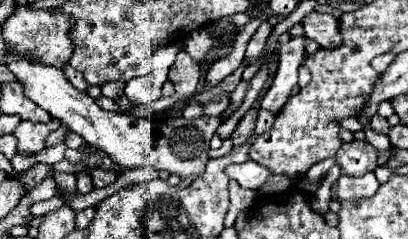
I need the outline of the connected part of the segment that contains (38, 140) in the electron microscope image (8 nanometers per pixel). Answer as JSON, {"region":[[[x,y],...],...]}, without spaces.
{"region":[[[22,121],[22,125],[16,127],[16,139],[18,139],[18,151],[34,155],[46,149],[46,137],[60,127],[60,121],[52,123],[32,123]]]}

